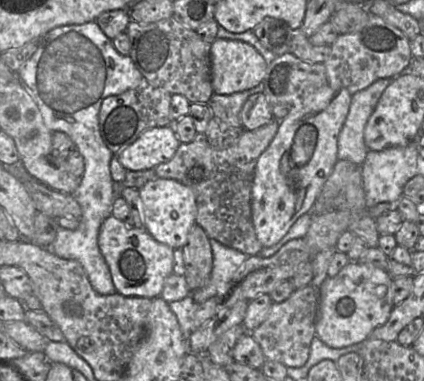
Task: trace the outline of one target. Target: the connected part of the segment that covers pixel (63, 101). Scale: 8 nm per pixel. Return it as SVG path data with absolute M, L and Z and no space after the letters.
M95 21L80 25L59 26L49 31L39 39L36 51L17 71L17 74L19 80L28 89L37 104L44 125L52 132L58 131L67 134L84 159L84 172L80 177L80 184L71 194L82 208L80 225L74 230L58 226L56 237L47 249L60 258L79 262L83 266L93 289L98 294L111 295L117 293L109 267L99 249L98 236L103 221L112 216L112 204L119 194L119 189L125 187L120 187L120 184L112 179L110 163L115 154L106 146L100 133L99 111L105 98L138 87L144 77L129 55L124 56L117 52L112 40L103 33Z

